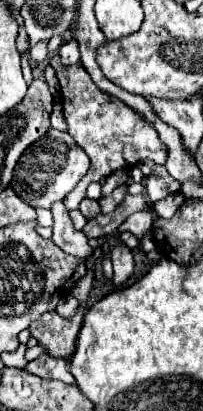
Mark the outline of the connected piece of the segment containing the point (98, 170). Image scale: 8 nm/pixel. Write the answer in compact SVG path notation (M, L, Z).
M58 55L52 57L50 65L56 69L62 93L64 119L68 123L68 133L72 139L90 155L90 169L78 181L74 191L64 199L68 209L78 209L80 201L86 197L86 187L92 181L102 181L118 169L128 169L138 165L142 159L152 159L154 163L164 163L164 145L160 143L154 127L148 127L128 105L120 99L100 91L84 67L62 67Z

